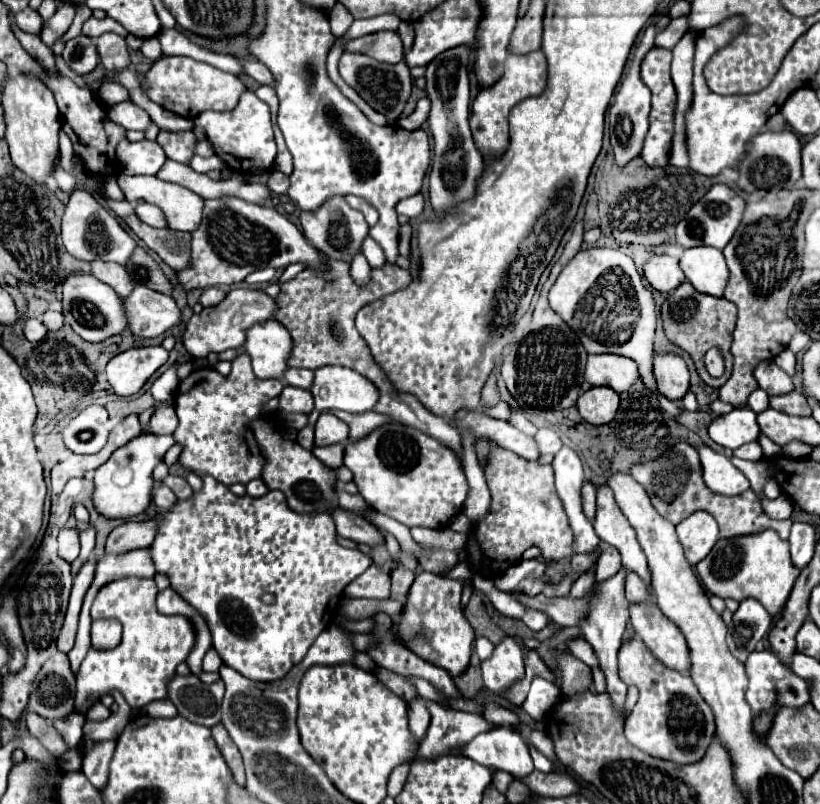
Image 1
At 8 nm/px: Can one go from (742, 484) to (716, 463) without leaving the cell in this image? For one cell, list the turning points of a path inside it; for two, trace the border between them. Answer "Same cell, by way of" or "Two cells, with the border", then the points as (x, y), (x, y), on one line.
Same cell, by way of (728, 475)

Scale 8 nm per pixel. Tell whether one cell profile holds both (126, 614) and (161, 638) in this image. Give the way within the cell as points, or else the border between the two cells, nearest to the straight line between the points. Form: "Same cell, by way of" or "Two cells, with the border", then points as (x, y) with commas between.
Same cell, by way of (146, 632)

